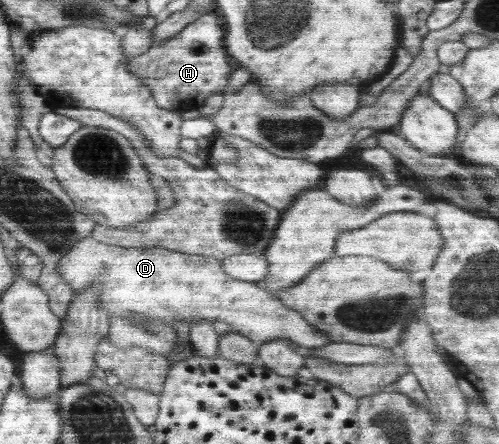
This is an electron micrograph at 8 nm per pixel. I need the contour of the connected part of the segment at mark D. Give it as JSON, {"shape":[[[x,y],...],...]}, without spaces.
{"shape":[[[86,236],[77,240],[77,243],[69,248],[69,251],[59,260],[59,273],[67,282],[68,286],[73,288],[76,293],[81,293],[84,288],[91,285],[96,279],[104,280],[102,292],[98,295],[99,305],[112,316],[118,315],[137,315],[150,314],[152,318],[158,318],[160,324],[172,328],[176,334],[176,320],[186,322],[186,326],[192,328],[194,324],[200,324],[200,321],[208,320],[214,323],[216,320],[224,321],[235,333],[242,334],[244,338],[252,342],[272,342],[272,340],[288,340],[296,344],[301,349],[322,347],[331,344],[330,338],[322,331],[316,332],[307,320],[295,310],[282,304],[282,301],[276,295],[270,294],[259,282],[248,282],[238,280],[228,276],[222,268],[222,263],[216,257],[189,255],[183,252],[171,251],[165,248],[126,248],[107,245],[91,236]]]}

